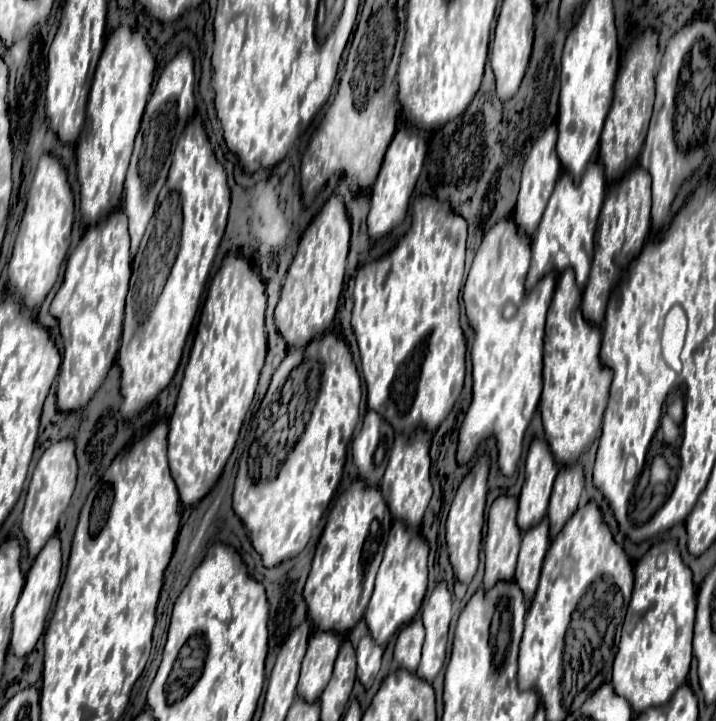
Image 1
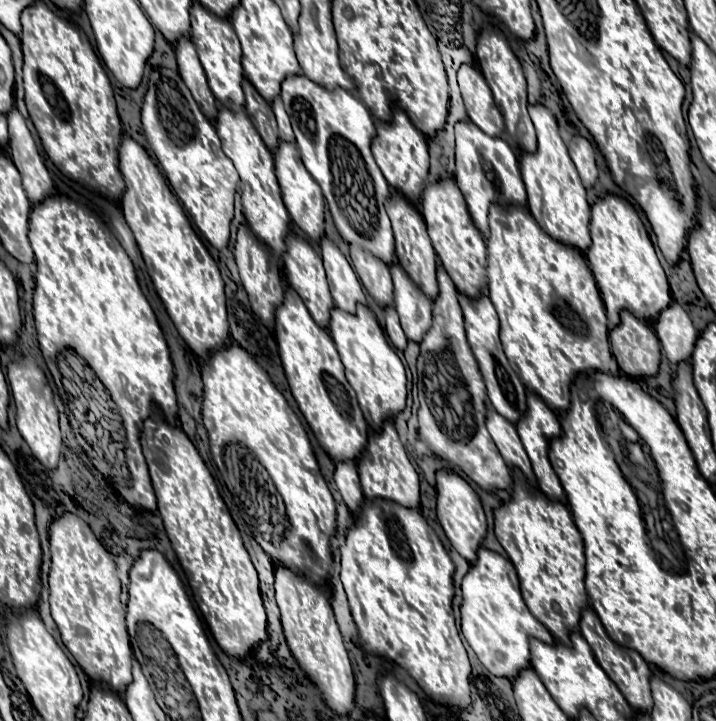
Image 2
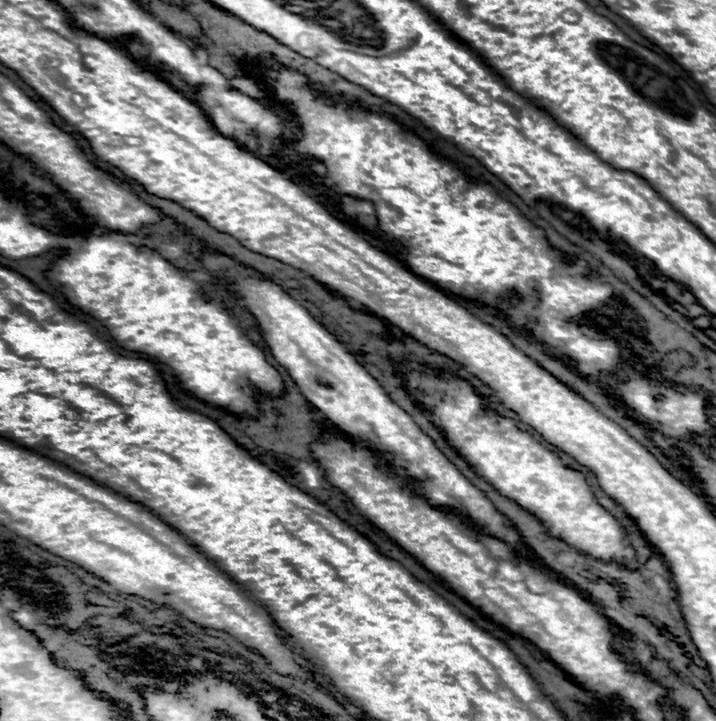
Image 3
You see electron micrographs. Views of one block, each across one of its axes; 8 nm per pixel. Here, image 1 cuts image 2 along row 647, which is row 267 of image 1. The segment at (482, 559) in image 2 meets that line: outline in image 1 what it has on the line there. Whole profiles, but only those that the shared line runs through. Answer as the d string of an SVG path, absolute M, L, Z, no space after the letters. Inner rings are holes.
M512 218L498 220L484 234L462 292L466 316L476 332L476 338L470 352L474 378L472 404L460 428L456 458L460 464L466 464L480 440L494 434L498 440L498 464L504 476L510 476L516 470L524 430L530 424L540 400L544 320L556 286L556 274L550 272L542 276L532 290L526 290L524 280L528 266L530 238L518 232ZM508 304L516 308L512 316L506 316Z

